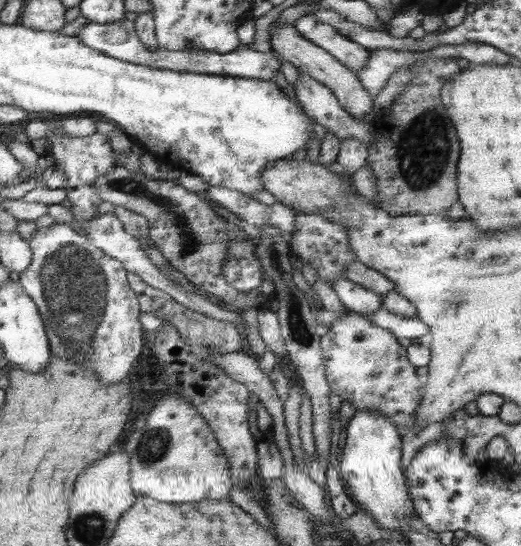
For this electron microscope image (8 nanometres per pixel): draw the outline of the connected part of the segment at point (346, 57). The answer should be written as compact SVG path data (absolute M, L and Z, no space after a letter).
M304 18L295 22L294 26L306 38L310 39L319 47L325 48L334 58L339 59L354 74L364 68L366 61L369 60L371 51L366 50L361 44L354 42L353 39L346 38L344 34L329 23L322 23L310 18Z

